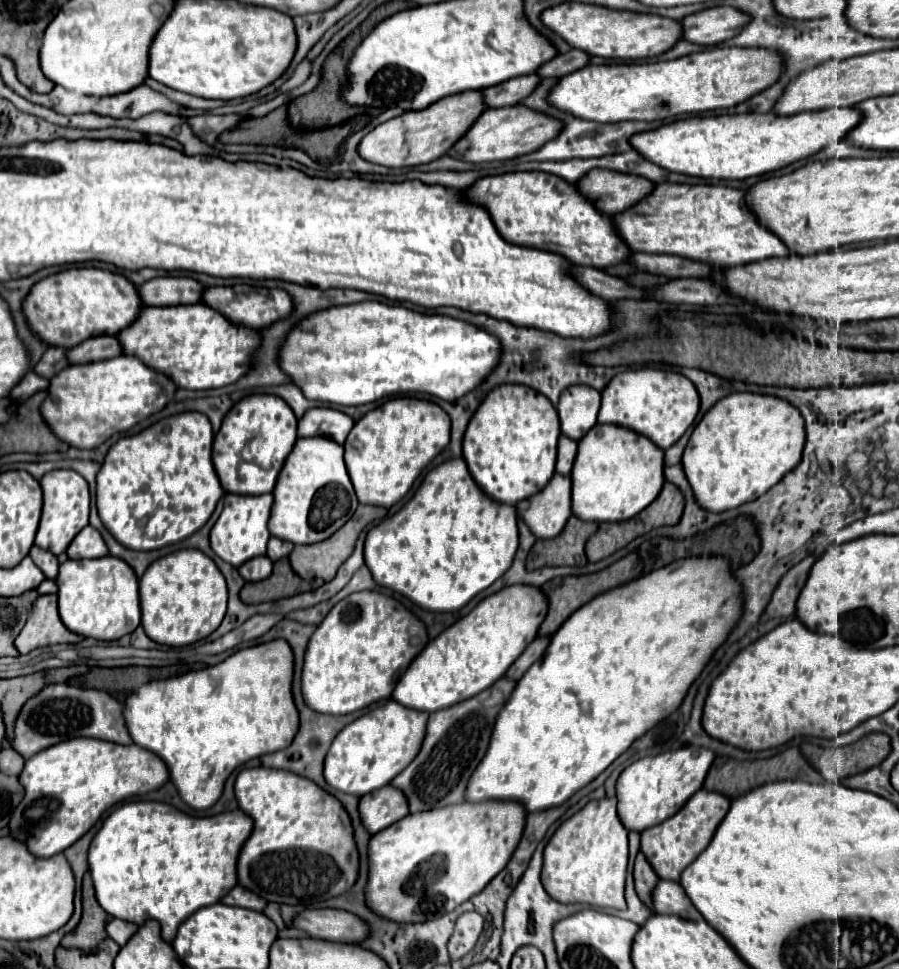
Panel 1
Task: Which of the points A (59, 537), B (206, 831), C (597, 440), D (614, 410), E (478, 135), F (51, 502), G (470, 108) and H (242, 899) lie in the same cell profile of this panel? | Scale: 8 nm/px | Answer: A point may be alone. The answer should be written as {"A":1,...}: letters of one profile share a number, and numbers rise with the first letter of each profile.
{"A":1,"B":2,"C":3,"D":4,"E":5,"F":1,"G":6,"H":7}

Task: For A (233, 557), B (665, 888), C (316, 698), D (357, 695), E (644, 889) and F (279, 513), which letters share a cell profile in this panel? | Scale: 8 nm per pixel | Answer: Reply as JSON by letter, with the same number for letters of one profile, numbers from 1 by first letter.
{"A":1,"B":2,"C":3,"D":3,"E":4,"F":5}

